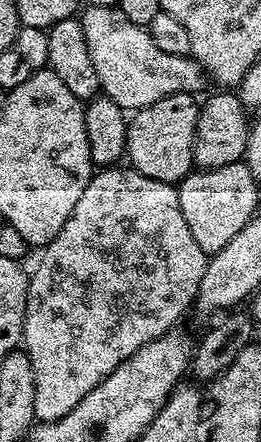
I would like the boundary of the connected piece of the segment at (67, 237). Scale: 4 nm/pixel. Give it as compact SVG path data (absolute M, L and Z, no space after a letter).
M111 166L95 171L80 202L76 202L60 234L45 245L42 261L29 273L26 317L22 344L32 362L36 382L34 419L59 420L68 414L116 366L123 364L140 346L160 338L198 299L208 253L196 246L184 214L180 214L175 185L148 178L129 166Z

